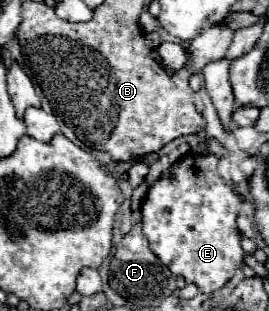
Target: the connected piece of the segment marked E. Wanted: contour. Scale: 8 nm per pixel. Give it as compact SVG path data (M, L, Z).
M213 153L181 157L169 167L163 177L153 181L141 205L143 233L149 239L151 251L163 265L169 267L175 277L183 277L185 283L197 285L199 293L215 293L223 289L235 277L235 271L241 269L241 265L245 263L241 231L237 227L243 195L217 173L217 163L219 157Z

